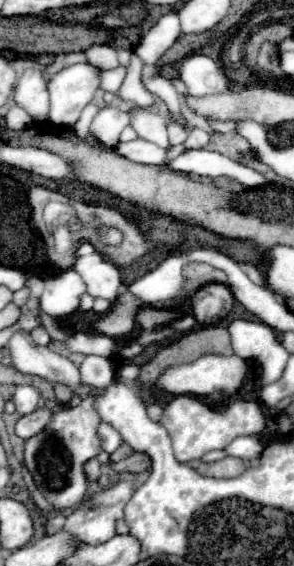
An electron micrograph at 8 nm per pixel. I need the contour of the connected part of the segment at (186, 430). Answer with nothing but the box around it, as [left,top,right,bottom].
[161,394,265,462]

